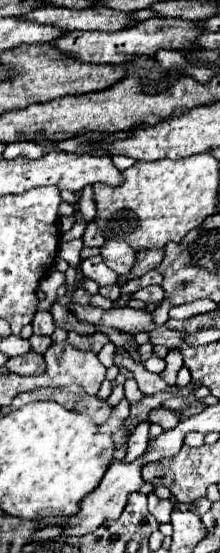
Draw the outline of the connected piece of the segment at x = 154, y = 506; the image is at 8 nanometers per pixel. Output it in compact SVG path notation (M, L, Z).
M150 491L148 493L148 509L158 519L158 523L168 523L170 521L170 513L172 513L172 501L158 499L154 495L154 491Z

